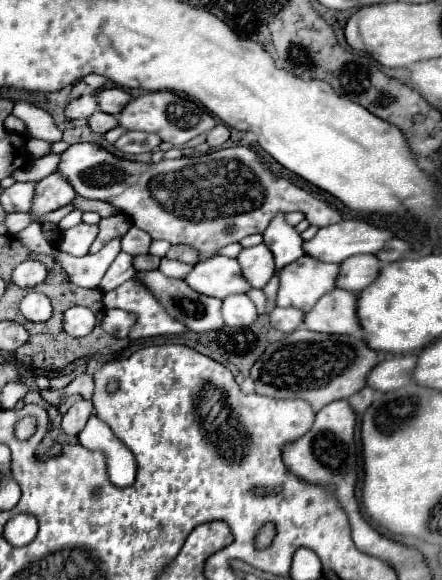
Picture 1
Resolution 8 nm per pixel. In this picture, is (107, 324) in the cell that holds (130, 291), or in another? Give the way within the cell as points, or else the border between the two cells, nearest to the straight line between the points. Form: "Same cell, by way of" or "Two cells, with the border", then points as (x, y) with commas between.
Two cells, with the border (105, 310), (121, 309), (126, 310), (127, 312), (132, 312), (136, 316), (136, 324), (133, 324), (133, 327), (129, 332), (128, 338)

